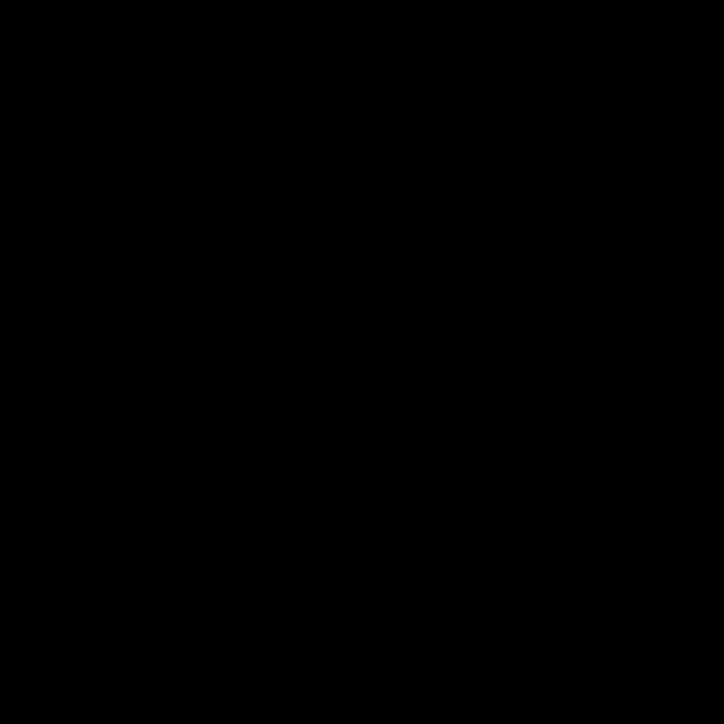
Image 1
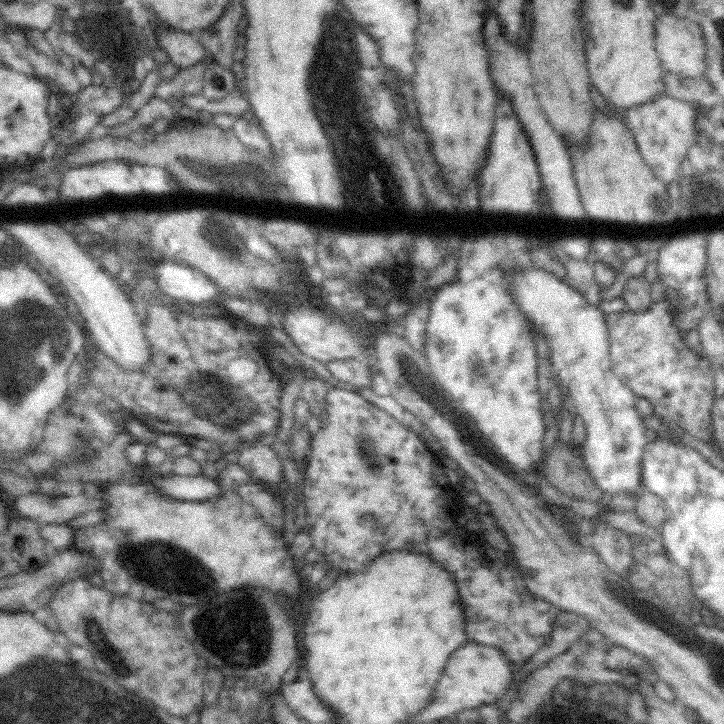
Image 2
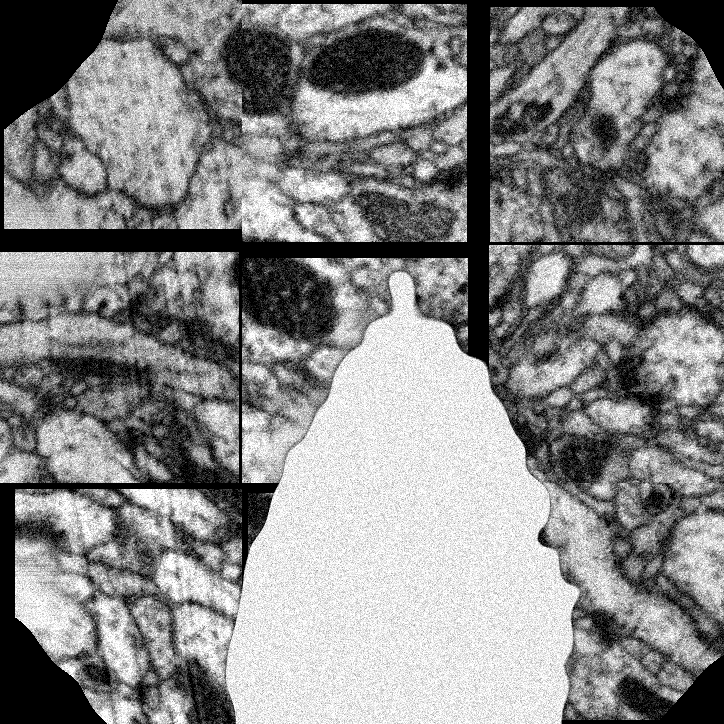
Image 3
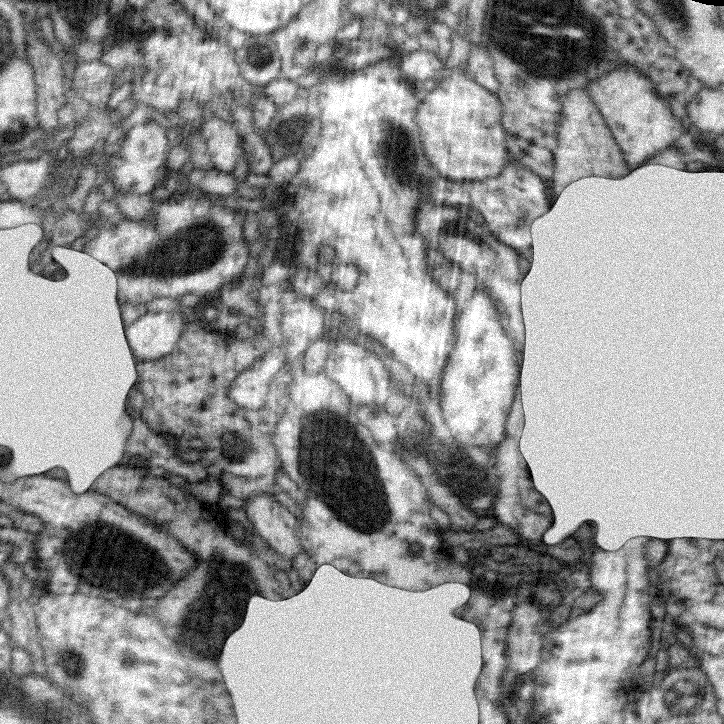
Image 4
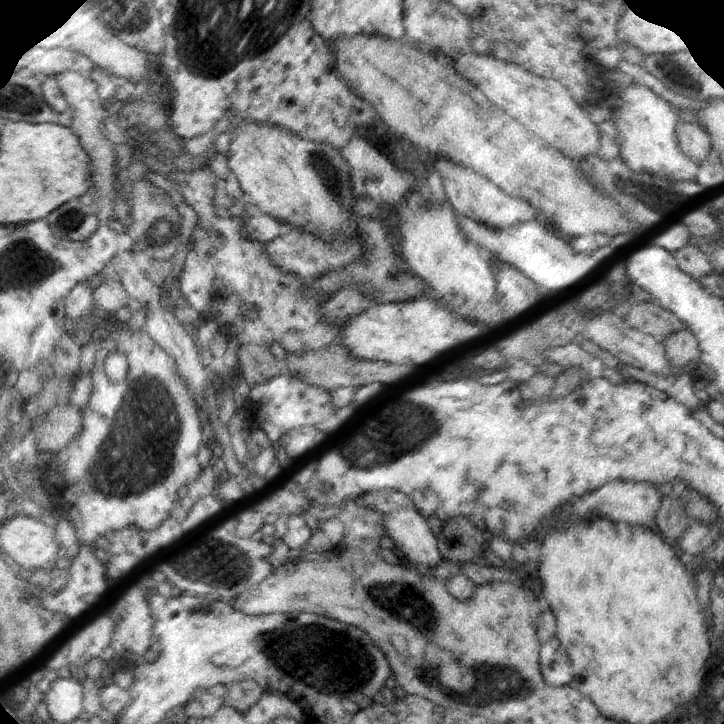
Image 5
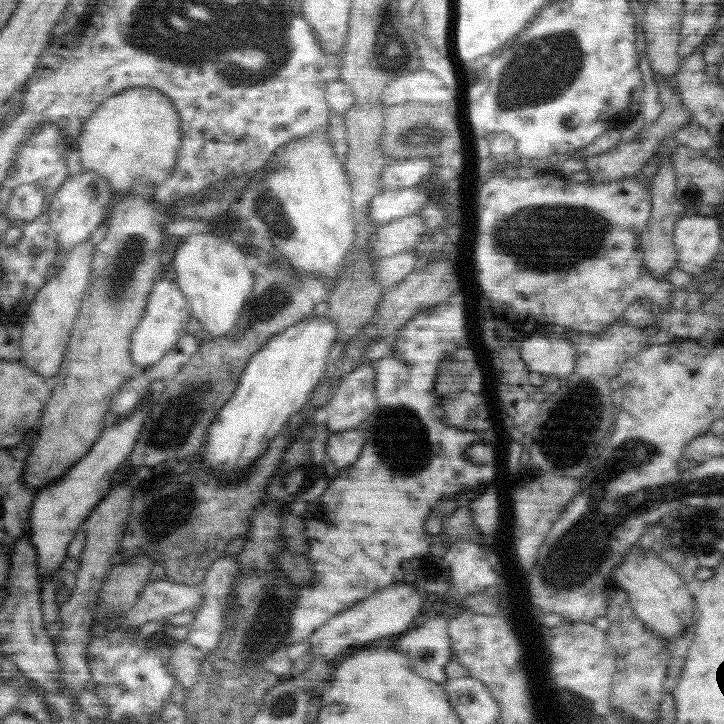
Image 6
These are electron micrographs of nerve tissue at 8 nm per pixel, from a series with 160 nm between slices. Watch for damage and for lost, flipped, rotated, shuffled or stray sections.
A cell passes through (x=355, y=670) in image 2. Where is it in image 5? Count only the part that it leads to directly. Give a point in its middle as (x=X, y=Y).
(x=639, y=643)

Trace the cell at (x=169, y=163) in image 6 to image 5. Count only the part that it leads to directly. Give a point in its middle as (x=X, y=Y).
(x=370, y=0)

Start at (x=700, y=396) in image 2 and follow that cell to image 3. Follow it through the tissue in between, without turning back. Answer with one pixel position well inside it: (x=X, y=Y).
(x=144, y=533)

